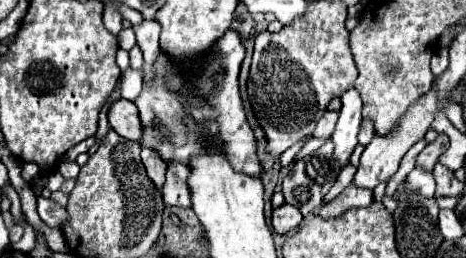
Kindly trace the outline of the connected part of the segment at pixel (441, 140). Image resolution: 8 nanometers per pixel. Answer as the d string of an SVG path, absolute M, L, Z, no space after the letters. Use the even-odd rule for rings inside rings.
M438 134L434 142L430 142L418 156L416 156L416 168L426 168L428 172L434 168L438 156L448 148L450 138L446 134Z

